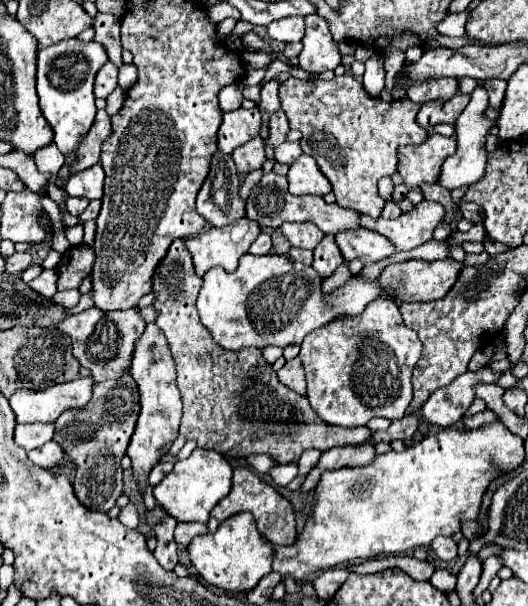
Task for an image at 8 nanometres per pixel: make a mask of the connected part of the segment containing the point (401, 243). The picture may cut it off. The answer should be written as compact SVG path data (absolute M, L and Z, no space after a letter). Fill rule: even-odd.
M422 200L420 204L414 204L410 212L400 214L400 218L396 220L372 220L368 216L362 216L360 226L384 234L396 246L396 250L414 250L432 240L432 234L436 226L444 220L444 216L446 210L442 204Z

